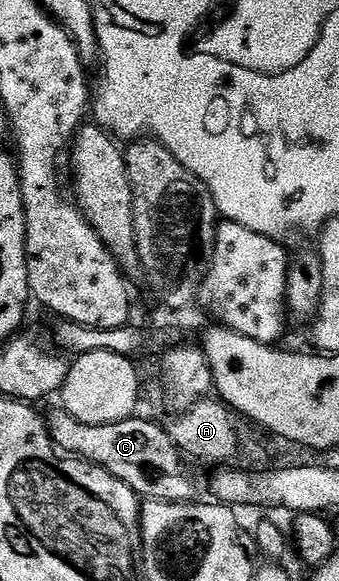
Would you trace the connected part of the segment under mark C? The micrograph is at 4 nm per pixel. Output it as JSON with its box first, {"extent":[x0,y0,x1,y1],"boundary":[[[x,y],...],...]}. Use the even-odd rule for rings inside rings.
{"extent":[46,409,197,503],"boundary":[[[57,409],[47,412],[46,422],[53,443],[61,452],[72,457],[79,457],[105,467],[114,477],[118,477],[141,500],[157,499],[171,503],[191,503],[197,498],[196,479],[188,472],[185,456],[175,441],[168,436],[163,426],[151,423],[148,419],[133,417],[103,423],[86,425],[78,421],[68,411]]]}

